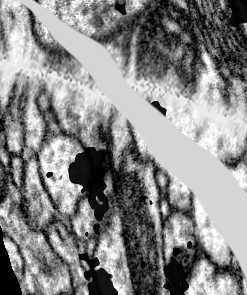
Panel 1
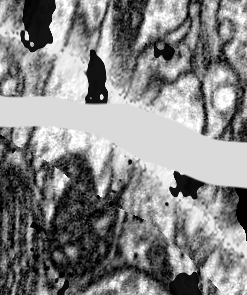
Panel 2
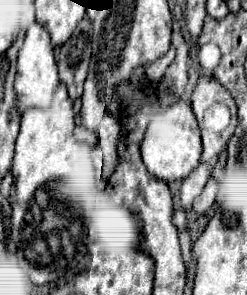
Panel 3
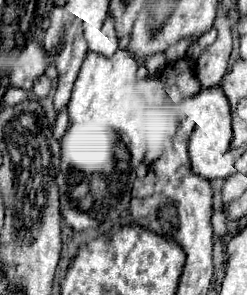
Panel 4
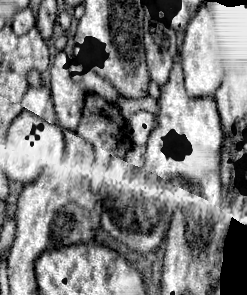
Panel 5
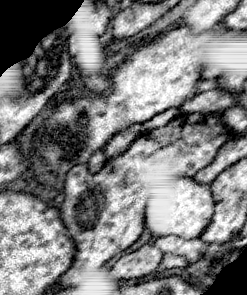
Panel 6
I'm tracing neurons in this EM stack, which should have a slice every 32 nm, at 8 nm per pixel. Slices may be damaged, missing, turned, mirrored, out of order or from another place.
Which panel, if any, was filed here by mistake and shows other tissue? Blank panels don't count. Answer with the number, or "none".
none

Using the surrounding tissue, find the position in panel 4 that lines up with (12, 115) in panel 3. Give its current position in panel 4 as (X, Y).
(75, 59)

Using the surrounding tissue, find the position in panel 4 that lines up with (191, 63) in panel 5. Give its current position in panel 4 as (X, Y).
(96, 6)

